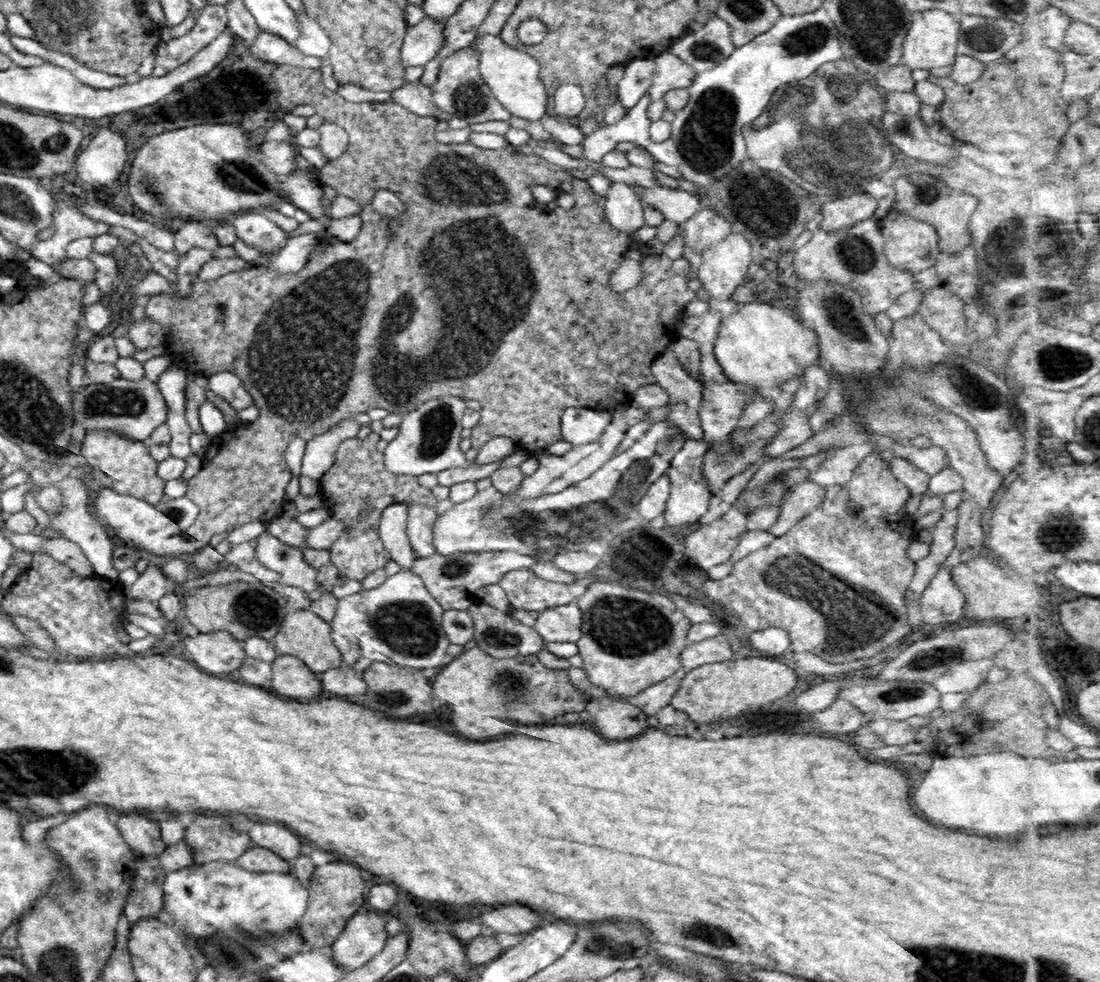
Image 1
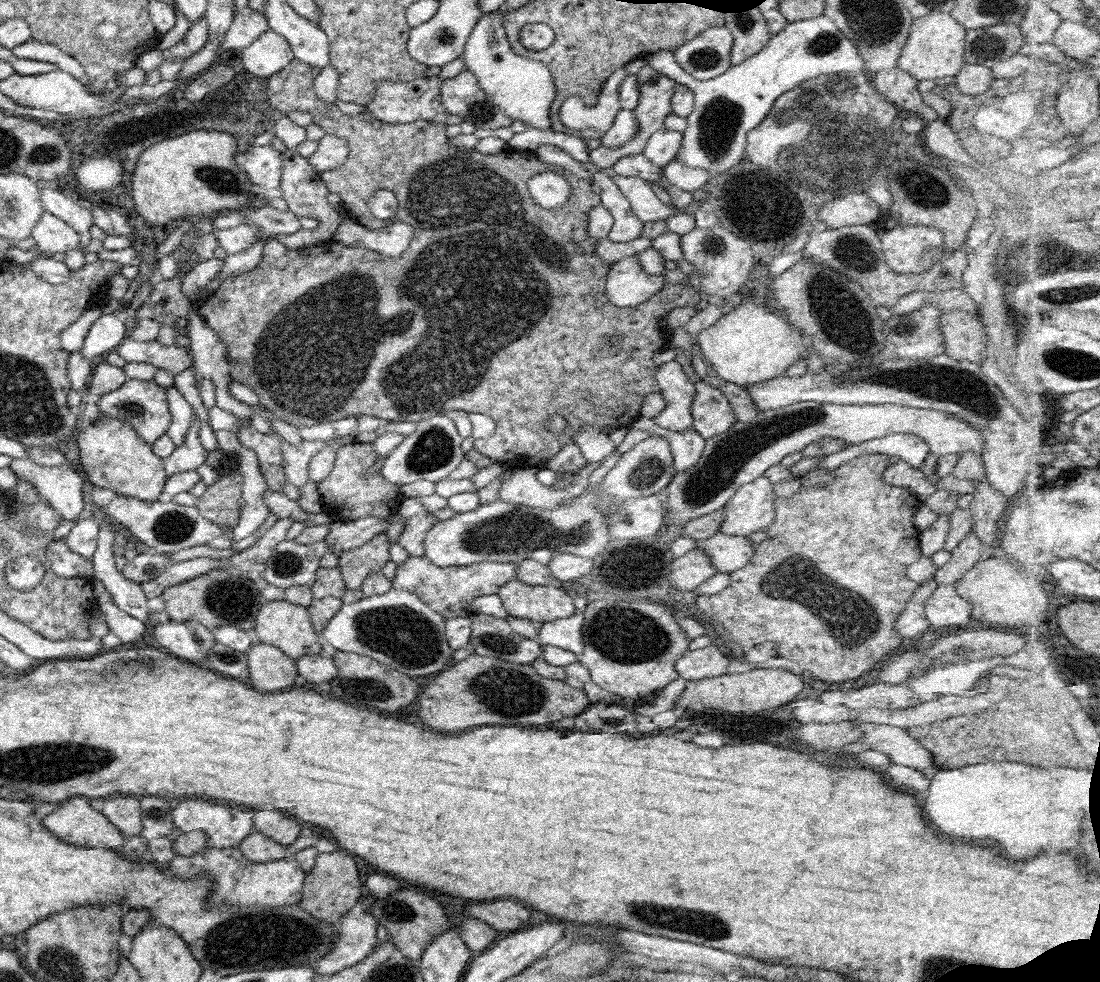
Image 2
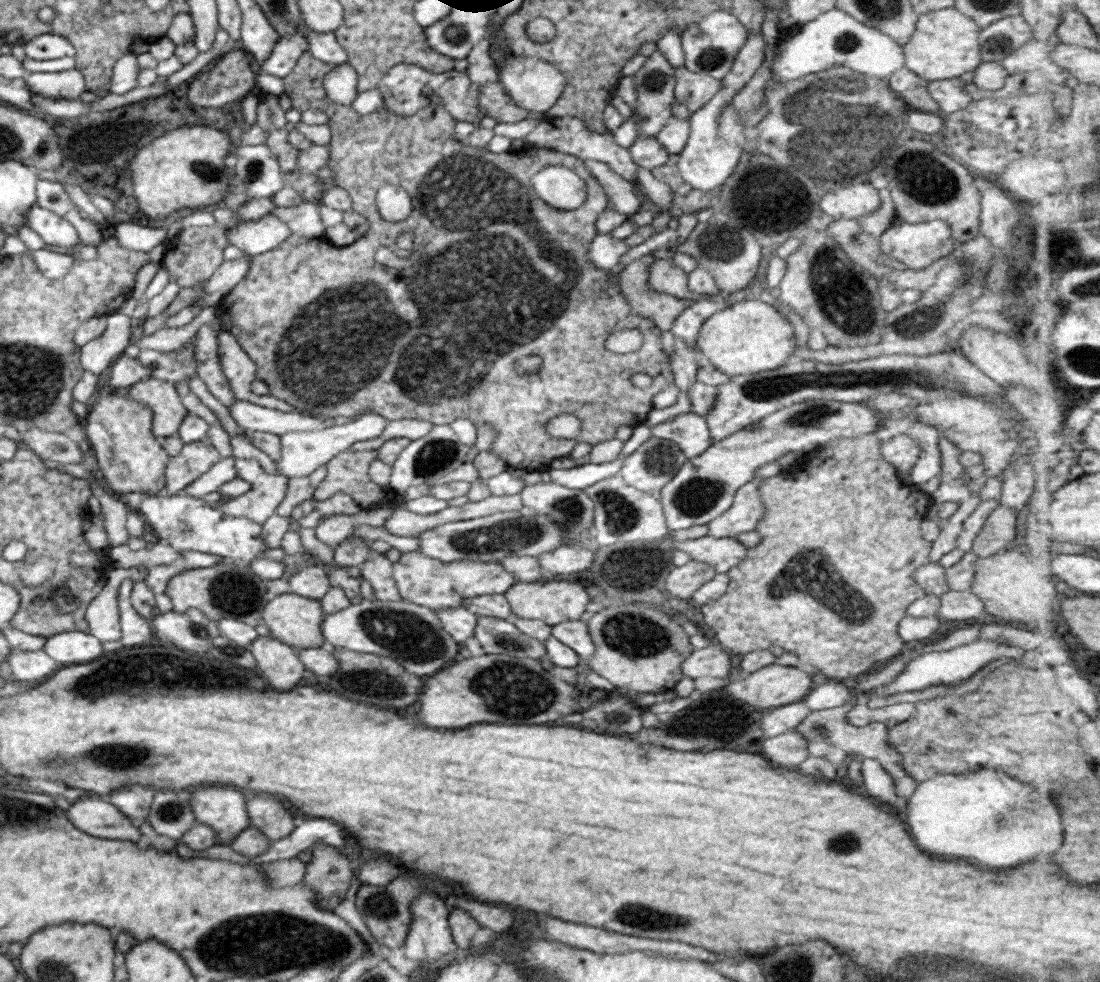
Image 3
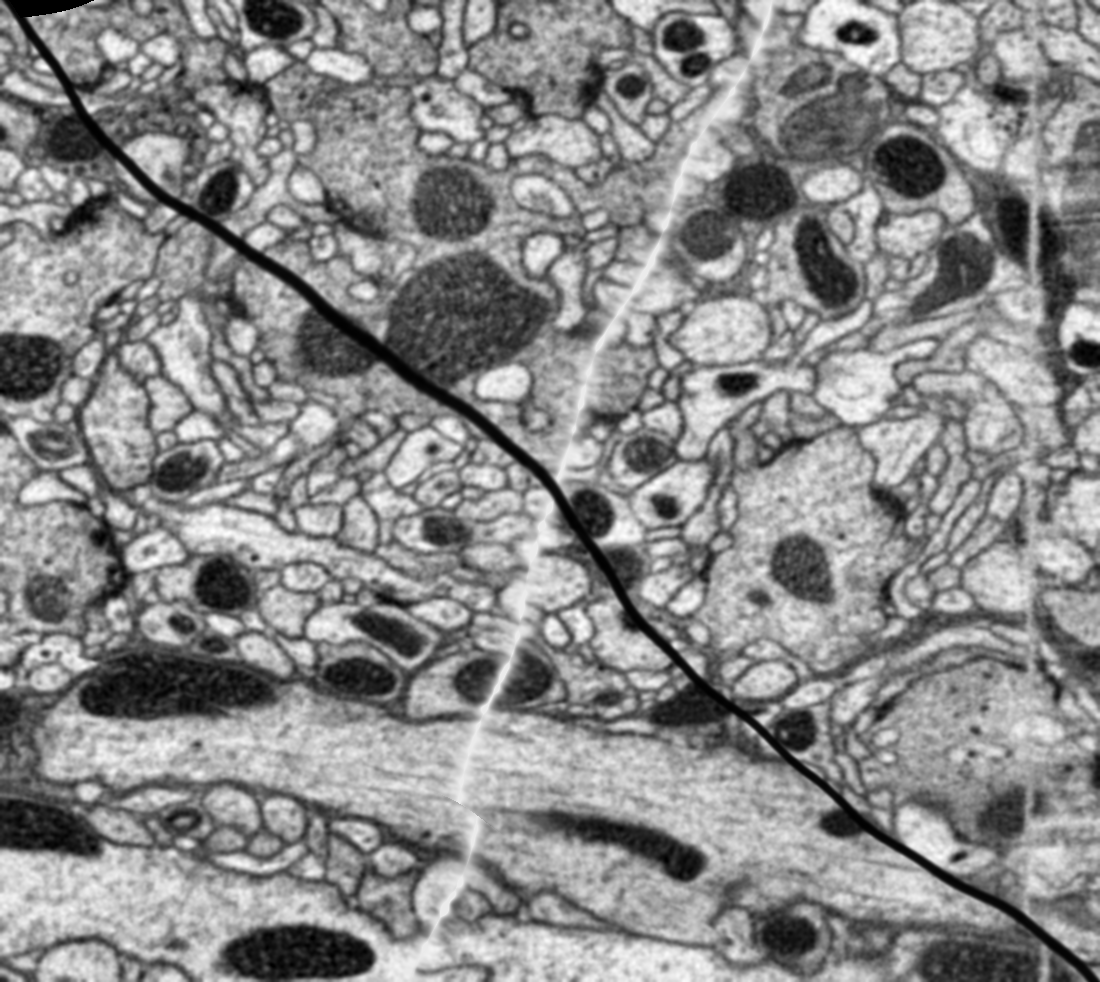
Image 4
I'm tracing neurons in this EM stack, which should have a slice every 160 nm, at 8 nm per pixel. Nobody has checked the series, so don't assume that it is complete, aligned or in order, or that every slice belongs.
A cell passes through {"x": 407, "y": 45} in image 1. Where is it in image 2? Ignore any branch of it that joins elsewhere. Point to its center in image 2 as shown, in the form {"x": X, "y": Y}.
{"x": 442, "y": 41}

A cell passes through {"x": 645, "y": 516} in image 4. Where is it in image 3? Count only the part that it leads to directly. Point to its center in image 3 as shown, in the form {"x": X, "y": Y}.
{"x": 706, "y": 487}

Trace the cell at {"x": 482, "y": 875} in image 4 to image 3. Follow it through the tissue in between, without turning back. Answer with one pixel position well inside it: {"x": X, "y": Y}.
{"x": 497, "y": 919}

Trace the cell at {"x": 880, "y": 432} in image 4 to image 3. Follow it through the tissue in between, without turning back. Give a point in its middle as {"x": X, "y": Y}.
{"x": 902, "y": 451}

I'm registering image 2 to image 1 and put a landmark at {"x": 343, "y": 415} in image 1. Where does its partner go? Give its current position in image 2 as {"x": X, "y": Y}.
{"x": 345, "y": 424}

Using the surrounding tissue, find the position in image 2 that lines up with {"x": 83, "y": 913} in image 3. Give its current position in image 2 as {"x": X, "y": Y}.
{"x": 92, "y": 911}

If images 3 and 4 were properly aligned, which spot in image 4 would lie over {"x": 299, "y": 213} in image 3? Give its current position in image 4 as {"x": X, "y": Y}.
{"x": 277, "y": 226}

